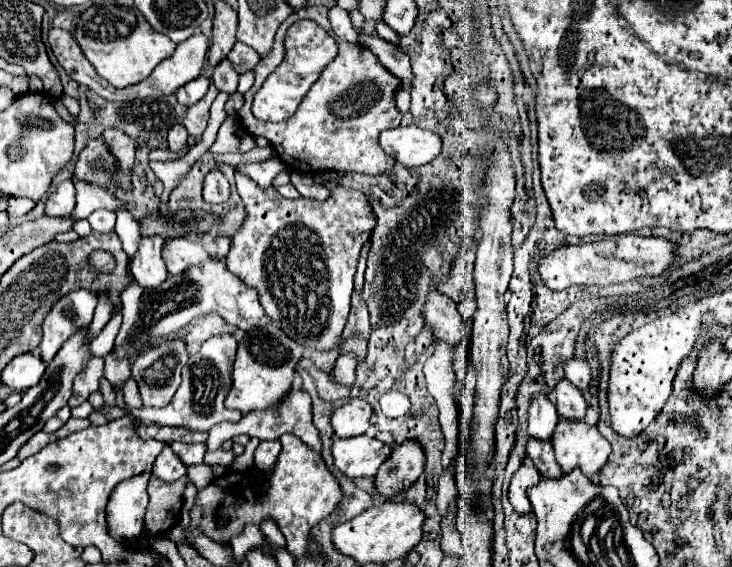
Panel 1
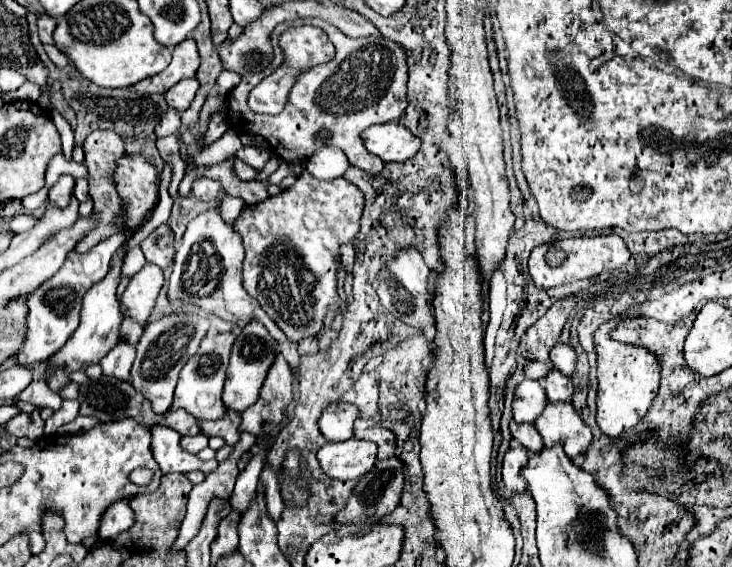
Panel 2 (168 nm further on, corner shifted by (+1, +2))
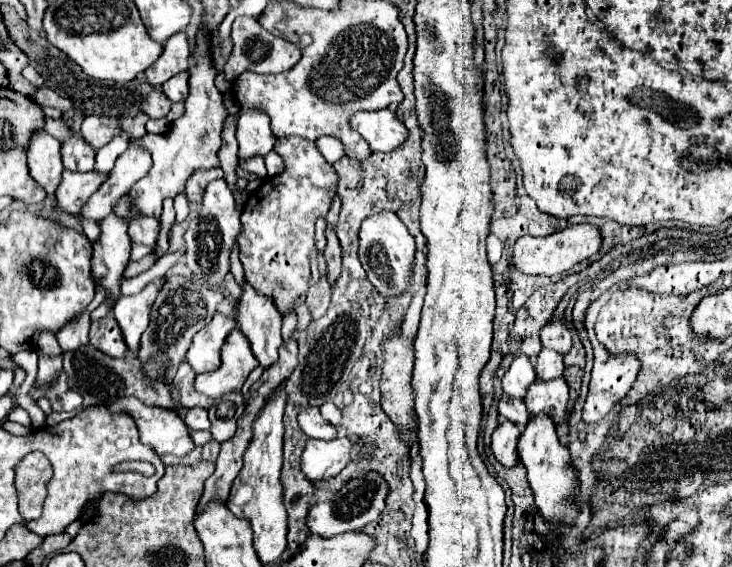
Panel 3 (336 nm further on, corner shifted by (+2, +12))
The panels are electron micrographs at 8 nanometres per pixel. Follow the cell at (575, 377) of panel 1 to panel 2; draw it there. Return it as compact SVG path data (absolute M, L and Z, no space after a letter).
M557 344L557 346L553 346L553 350L549 352L549 356L551 356L551 362L553 362L553 366L557 370L561 370L567 376L573 374L575 364L577 364L577 354L575 354L575 350L569 344Z

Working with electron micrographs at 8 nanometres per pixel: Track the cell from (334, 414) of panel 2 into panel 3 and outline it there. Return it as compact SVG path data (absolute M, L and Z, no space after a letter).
M316 406L302 410L298 414L298 422L300 422L300 428L304 430L304 434L308 434L310 438L332 440L338 434L336 426L332 426L328 420L324 420L320 414L320 408L316 408Z

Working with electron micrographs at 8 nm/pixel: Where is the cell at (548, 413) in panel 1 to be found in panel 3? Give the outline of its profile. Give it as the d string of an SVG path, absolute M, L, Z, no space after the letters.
M518 356L510 370L504 374L502 378L502 390L508 394L508 396L514 396L514 398L524 398L528 388L536 382L536 372L534 372L534 366L532 362L526 358L526 356Z

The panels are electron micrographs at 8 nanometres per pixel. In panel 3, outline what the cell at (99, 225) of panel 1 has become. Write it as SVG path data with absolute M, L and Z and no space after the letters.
M78 134L62 142L62 162L66 170L90 172L94 166L94 156L96 152L92 150L92 146L88 146Z

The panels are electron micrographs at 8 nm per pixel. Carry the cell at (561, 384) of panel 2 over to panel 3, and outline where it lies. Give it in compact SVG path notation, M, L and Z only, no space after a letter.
M542 348L542 352L536 358L536 374L540 380L556 380L564 374L562 356L558 352Z

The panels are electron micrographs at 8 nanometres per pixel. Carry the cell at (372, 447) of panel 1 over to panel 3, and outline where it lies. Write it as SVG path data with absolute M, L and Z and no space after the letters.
M348 438L334 440L308 440L302 454L302 470L310 480L328 480L342 472L352 460L354 444Z

